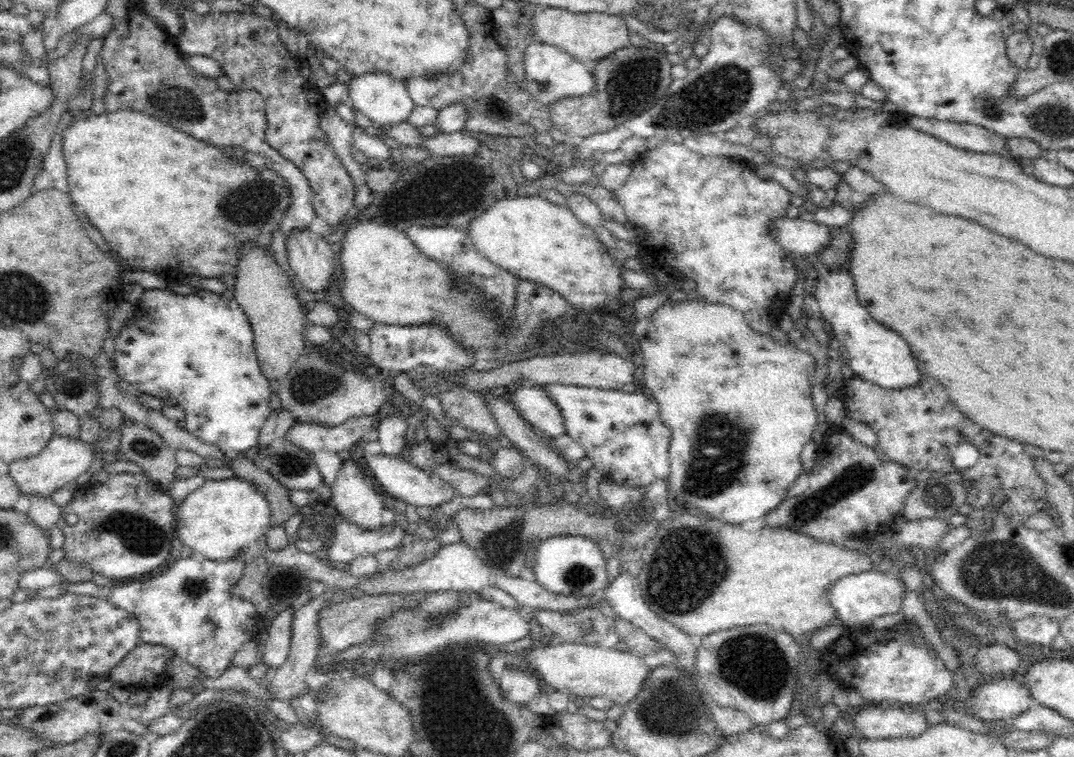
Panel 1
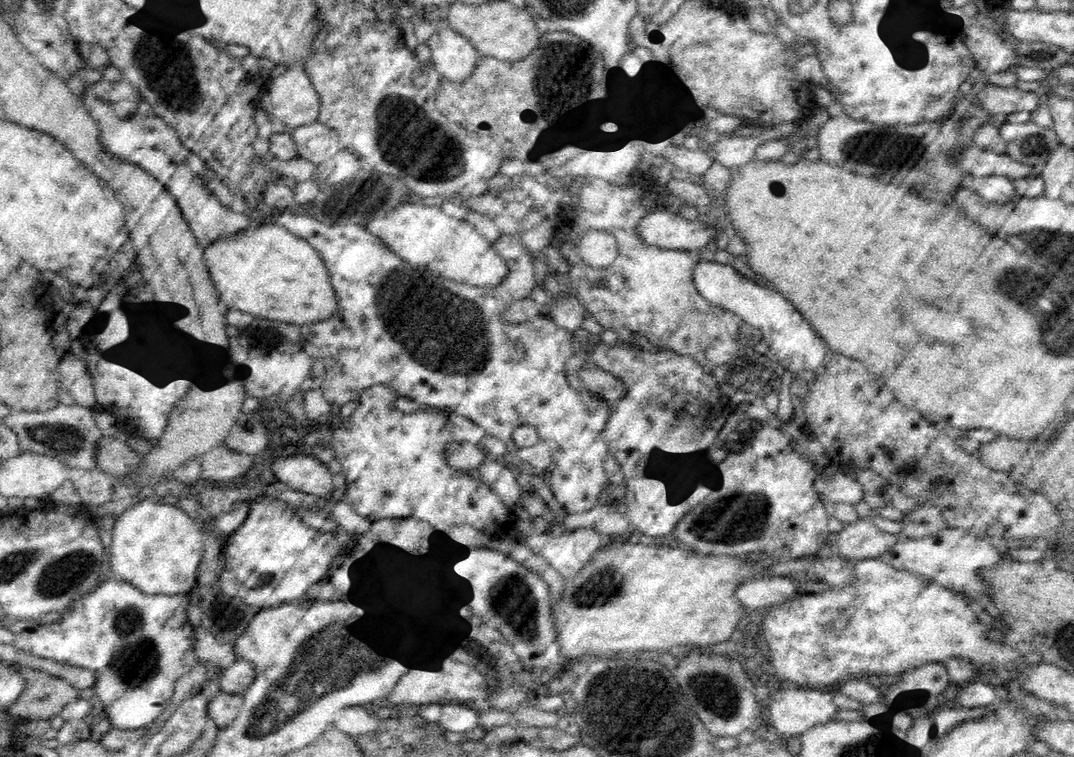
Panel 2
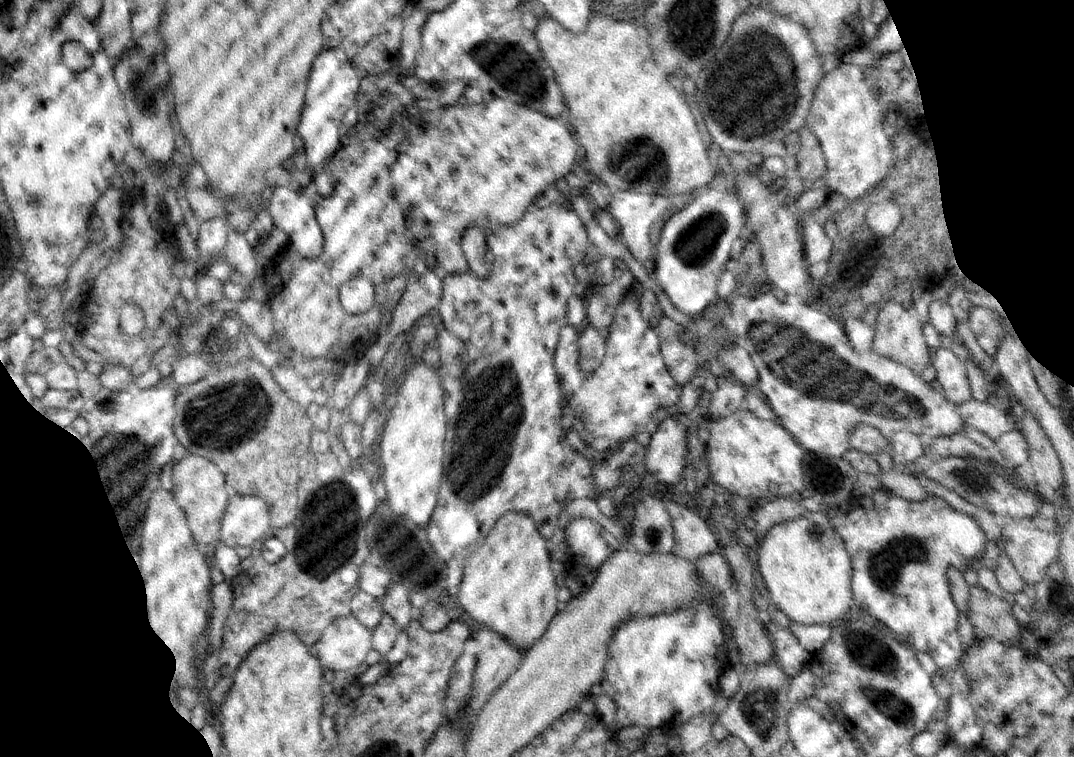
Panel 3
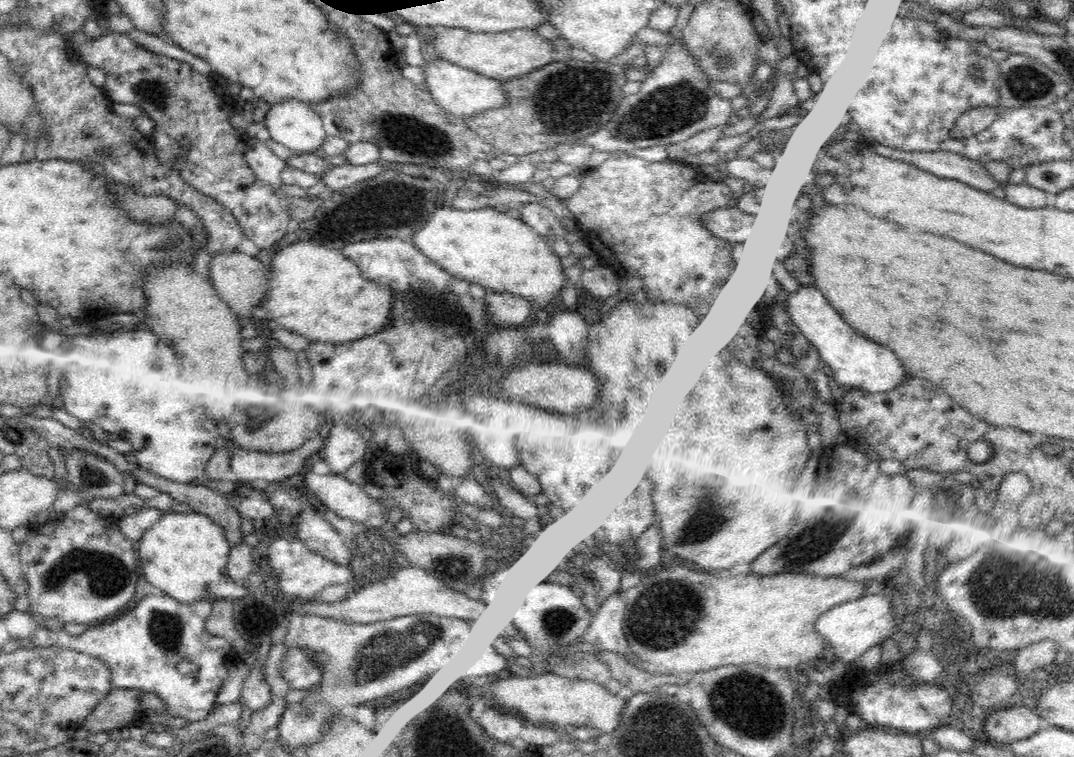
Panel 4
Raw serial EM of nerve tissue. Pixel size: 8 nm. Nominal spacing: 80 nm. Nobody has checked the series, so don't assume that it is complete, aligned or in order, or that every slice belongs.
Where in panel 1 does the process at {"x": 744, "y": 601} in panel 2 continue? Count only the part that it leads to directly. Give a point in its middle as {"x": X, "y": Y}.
{"x": 859, "y": 599}

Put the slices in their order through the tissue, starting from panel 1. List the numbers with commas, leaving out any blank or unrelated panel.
1, 4, 3, 2

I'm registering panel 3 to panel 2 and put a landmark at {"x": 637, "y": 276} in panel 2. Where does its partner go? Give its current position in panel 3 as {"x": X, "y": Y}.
{"x": 365, "y": 247}

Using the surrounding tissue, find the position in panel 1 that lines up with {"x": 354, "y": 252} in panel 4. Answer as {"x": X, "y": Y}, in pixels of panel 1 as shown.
{"x": 407, "y": 231}

